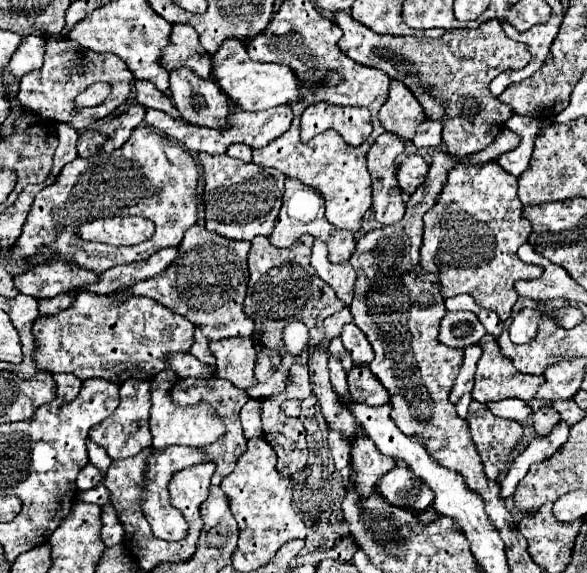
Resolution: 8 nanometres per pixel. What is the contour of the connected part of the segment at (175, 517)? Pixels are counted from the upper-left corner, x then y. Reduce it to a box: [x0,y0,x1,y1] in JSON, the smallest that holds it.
[141,446,209,540]

